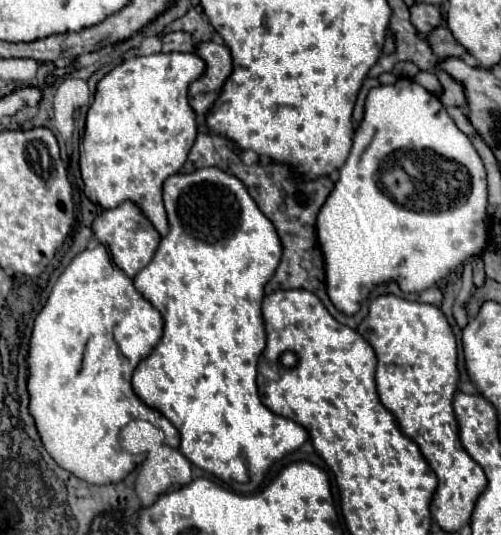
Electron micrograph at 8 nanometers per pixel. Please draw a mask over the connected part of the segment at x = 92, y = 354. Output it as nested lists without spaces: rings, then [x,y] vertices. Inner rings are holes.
[[[105,245],[85,249],[59,275],[45,307],[35,317],[35,325],[31,331],[27,351],[27,393],[29,413],[35,419],[41,443],[61,469],[91,485],[109,485],[123,481],[143,461],[143,455],[125,453],[117,443],[119,429],[131,419],[145,419],[157,425],[165,433],[165,443],[169,447],[179,447],[179,431],[159,411],[147,407],[131,389],[131,375],[137,363],[151,353],[161,335],[163,319],[159,311],[149,301],[145,301],[133,287],[133,281],[109,261]],[[73,339],[81,339],[85,343],[83,349],[77,347],[79,343],[75,343]]]

